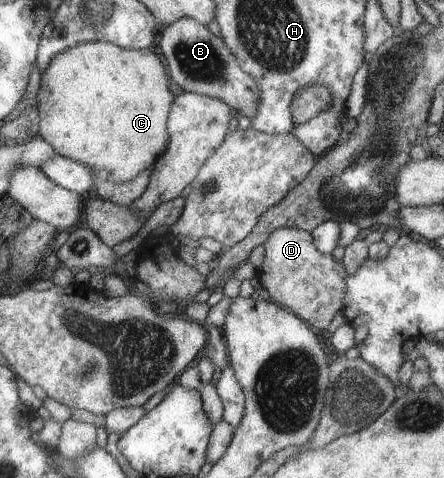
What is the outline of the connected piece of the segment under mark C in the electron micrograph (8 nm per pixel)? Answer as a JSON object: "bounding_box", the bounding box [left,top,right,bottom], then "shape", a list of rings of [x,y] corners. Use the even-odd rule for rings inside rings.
{"bounding_box":[37,42,173,183],"shape":[[[81,42],[55,54],[49,67],[43,70],[37,105],[39,133],[49,141],[55,152],[64,158],[90,165],[99,176],[99,182],[131,183],[135,176],[152,169],[169,147],[167,114],[173,107],[169,92],[169,70],[161,64],[149,48],[120,48],[109,42]]]}

